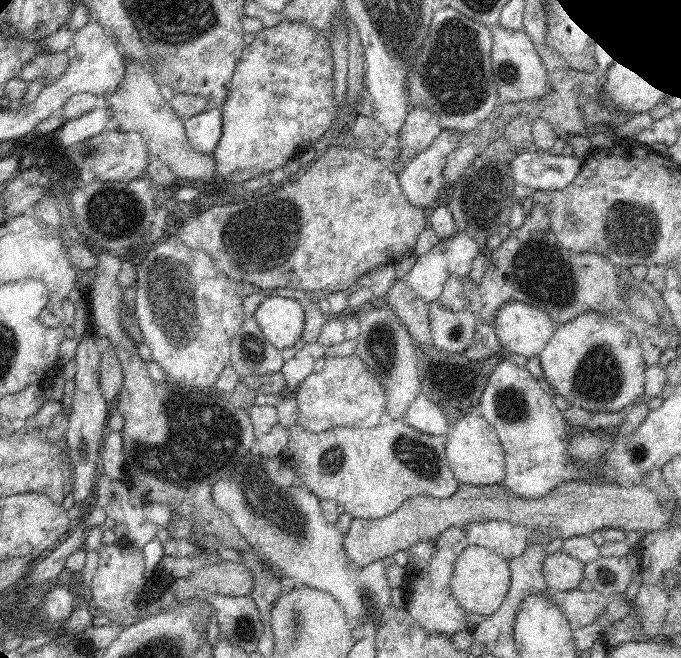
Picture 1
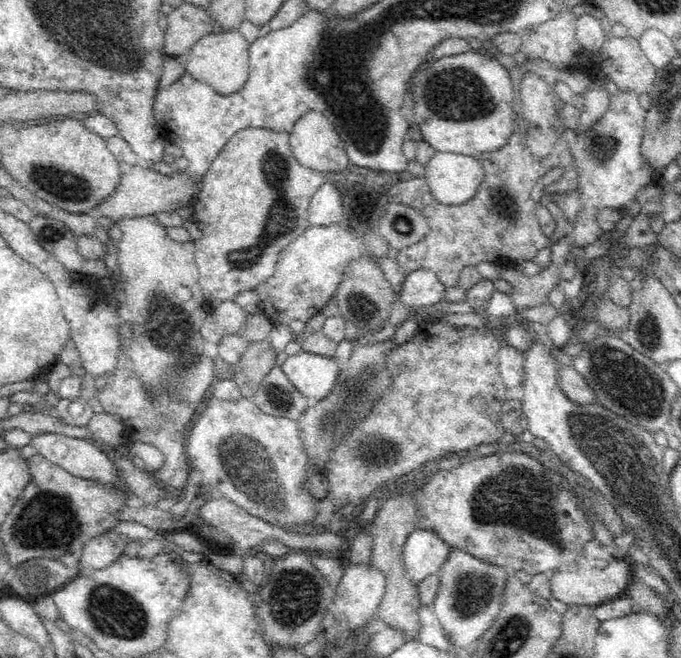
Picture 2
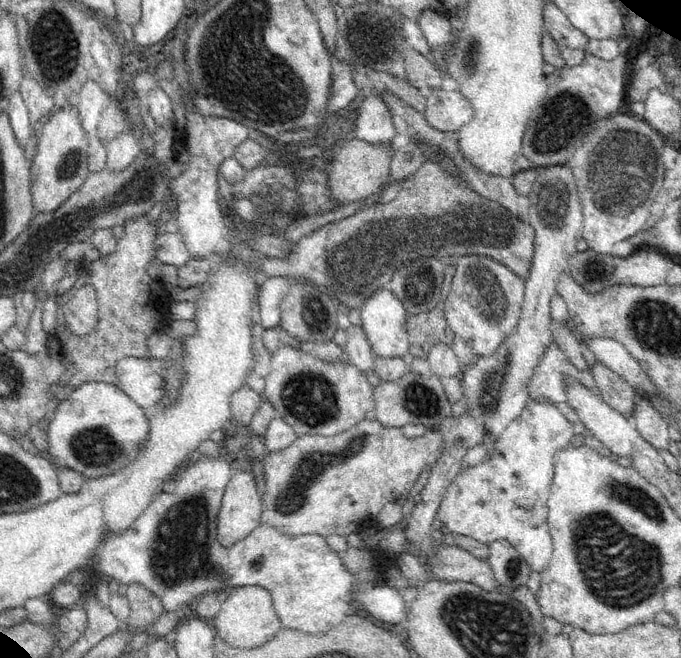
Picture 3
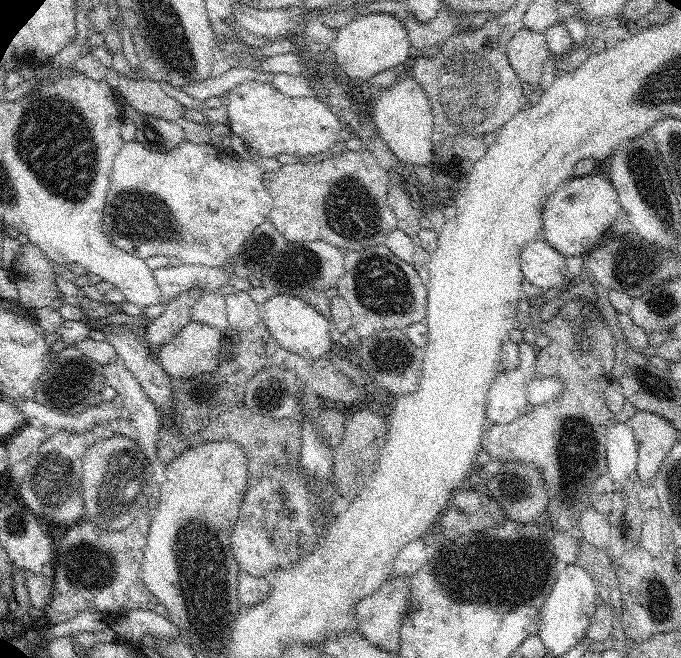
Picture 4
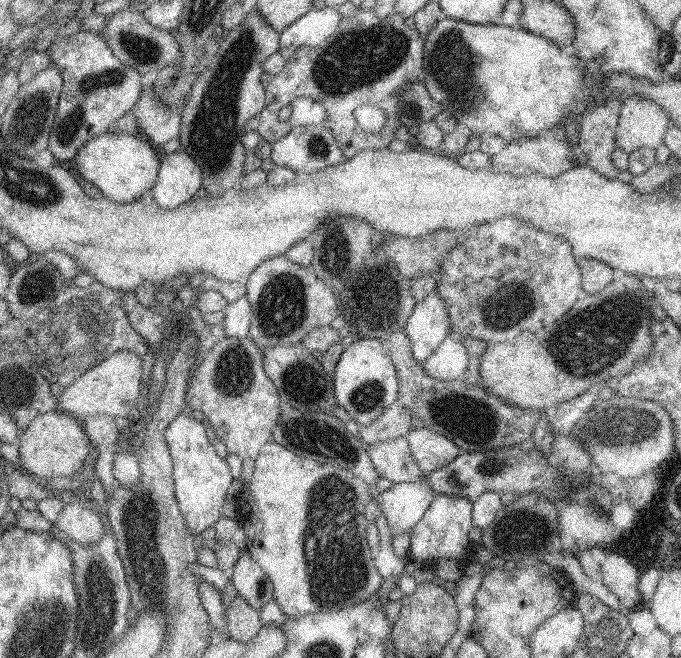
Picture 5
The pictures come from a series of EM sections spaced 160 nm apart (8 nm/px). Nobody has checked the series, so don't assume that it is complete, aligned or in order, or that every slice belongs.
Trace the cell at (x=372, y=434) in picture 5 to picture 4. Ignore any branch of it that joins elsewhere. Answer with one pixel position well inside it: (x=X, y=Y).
(x=243, y=312)

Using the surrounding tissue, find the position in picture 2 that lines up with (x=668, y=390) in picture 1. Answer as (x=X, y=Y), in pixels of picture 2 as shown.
(x=481, y=27)

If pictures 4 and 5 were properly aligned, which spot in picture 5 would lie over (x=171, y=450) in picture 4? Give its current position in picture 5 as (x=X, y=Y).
(x=538, y=412)

